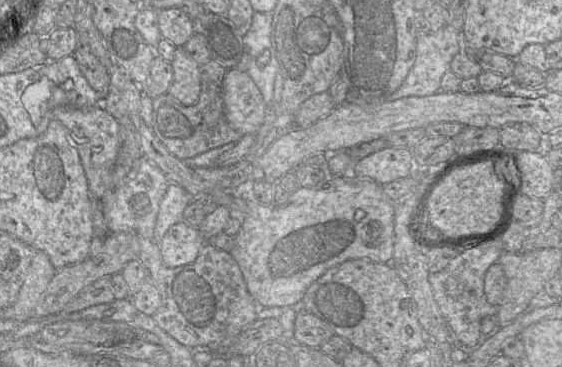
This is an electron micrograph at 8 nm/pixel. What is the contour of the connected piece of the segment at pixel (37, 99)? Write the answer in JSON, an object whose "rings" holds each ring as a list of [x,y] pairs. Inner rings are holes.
{"rings":[[[42,77],[29,85],[22,95],[22,104],[35,127],[40,124],[44,114],[48,111],[48,103],[55,88],[70,91],[73,89],[73,81],[68,79],[57,87],[47,77]]]}

